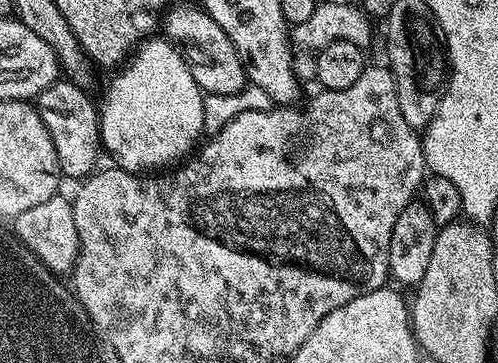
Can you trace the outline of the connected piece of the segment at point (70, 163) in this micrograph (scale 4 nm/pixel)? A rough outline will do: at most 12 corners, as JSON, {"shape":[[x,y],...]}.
{"shape":[[58,80],[35,99],[66,179],[103,154],[99,106]]}

